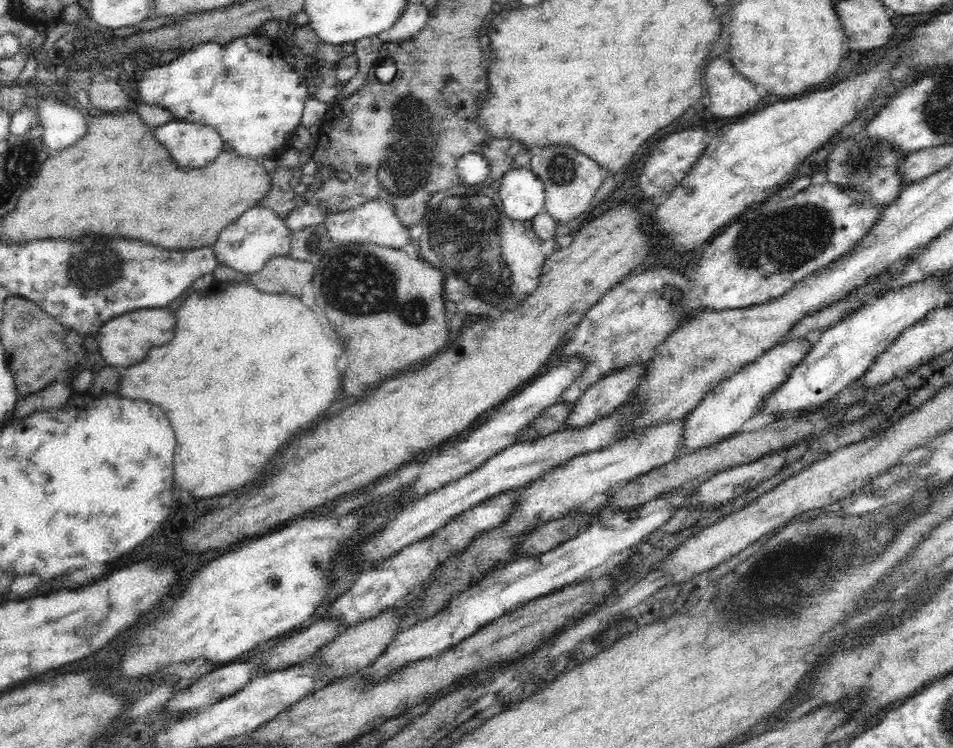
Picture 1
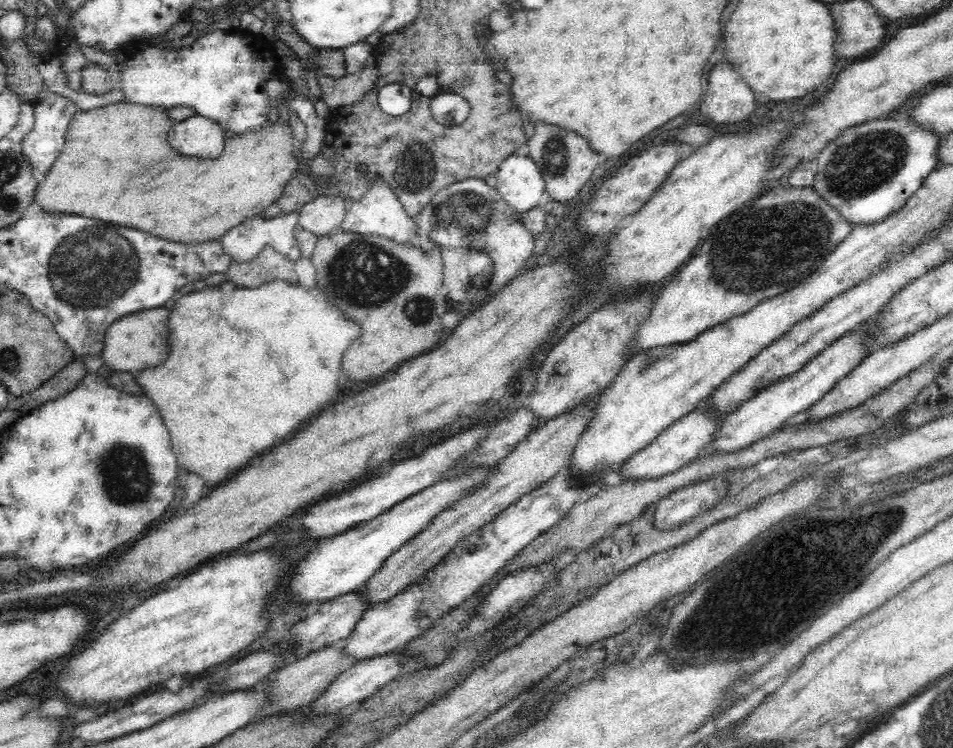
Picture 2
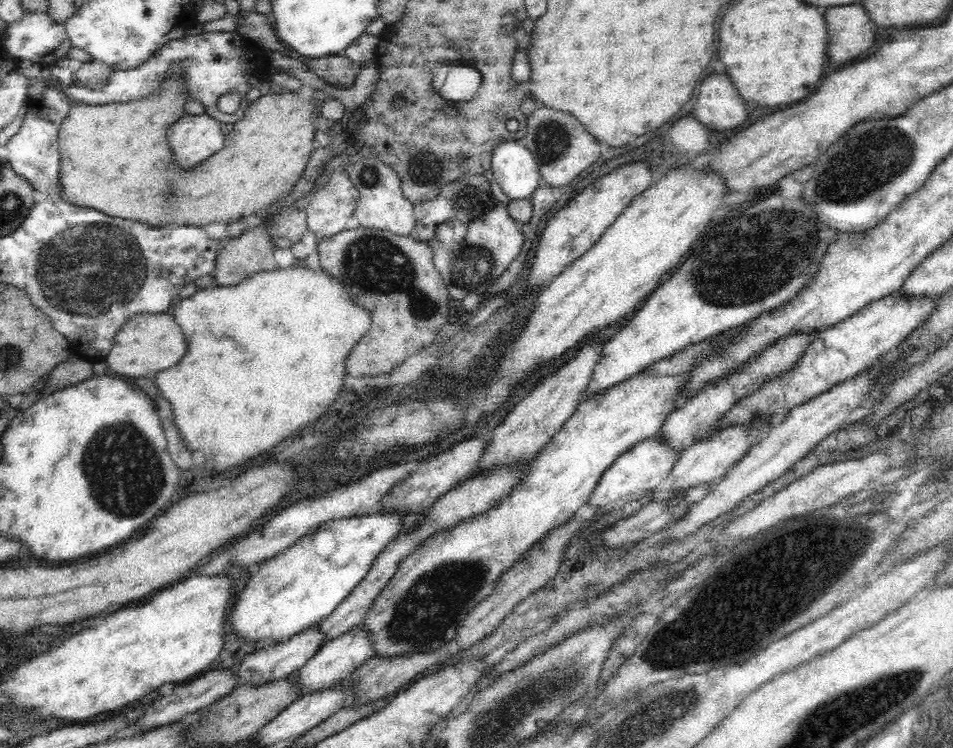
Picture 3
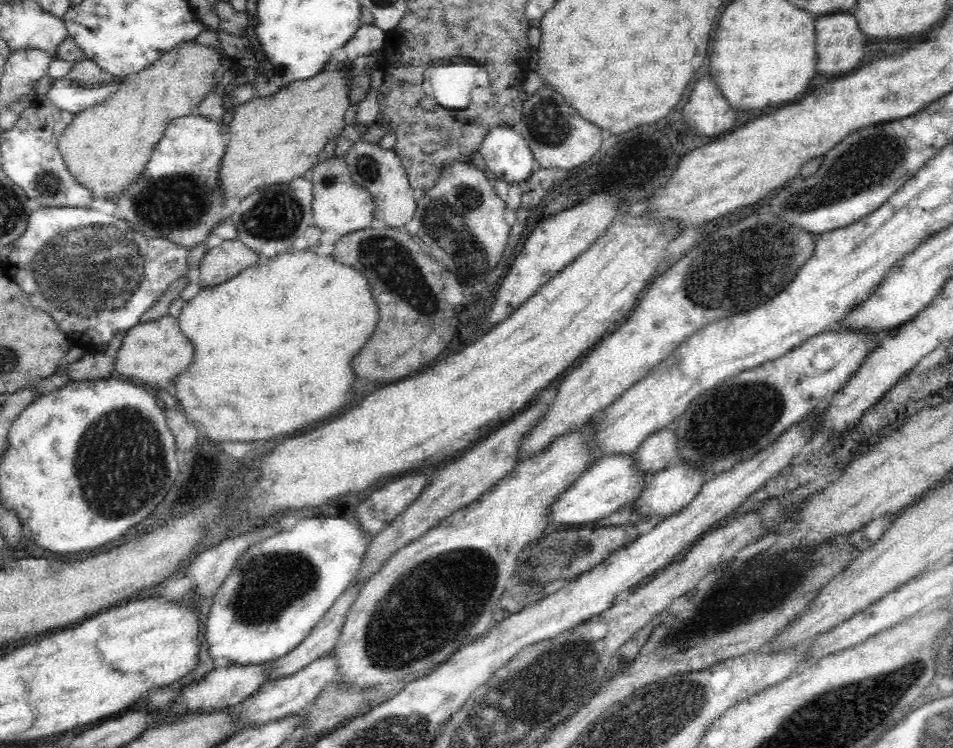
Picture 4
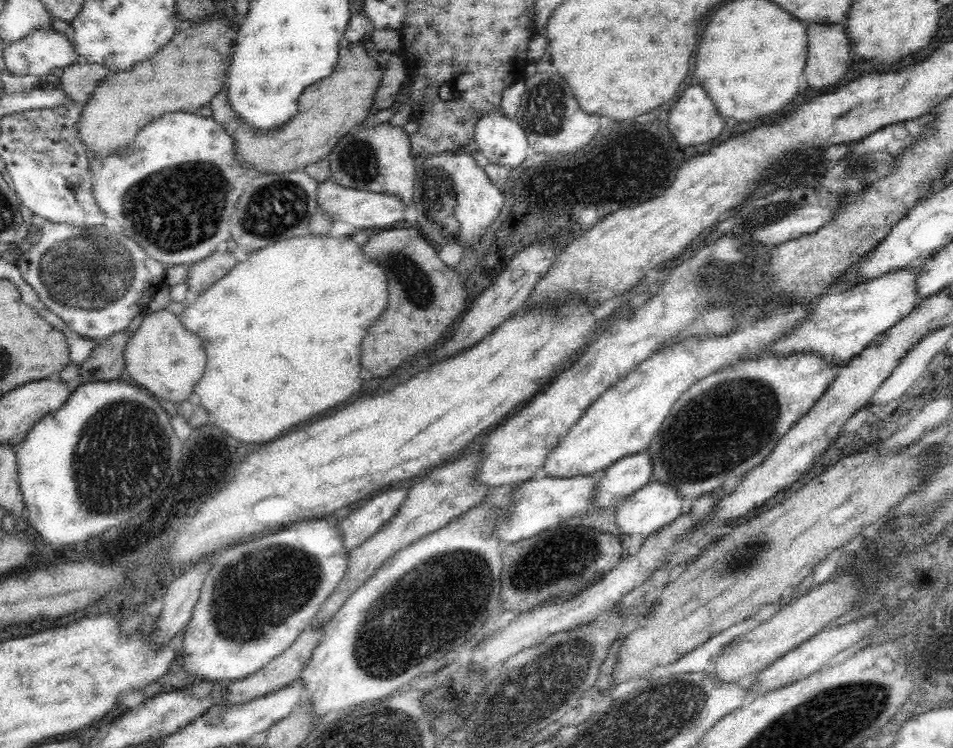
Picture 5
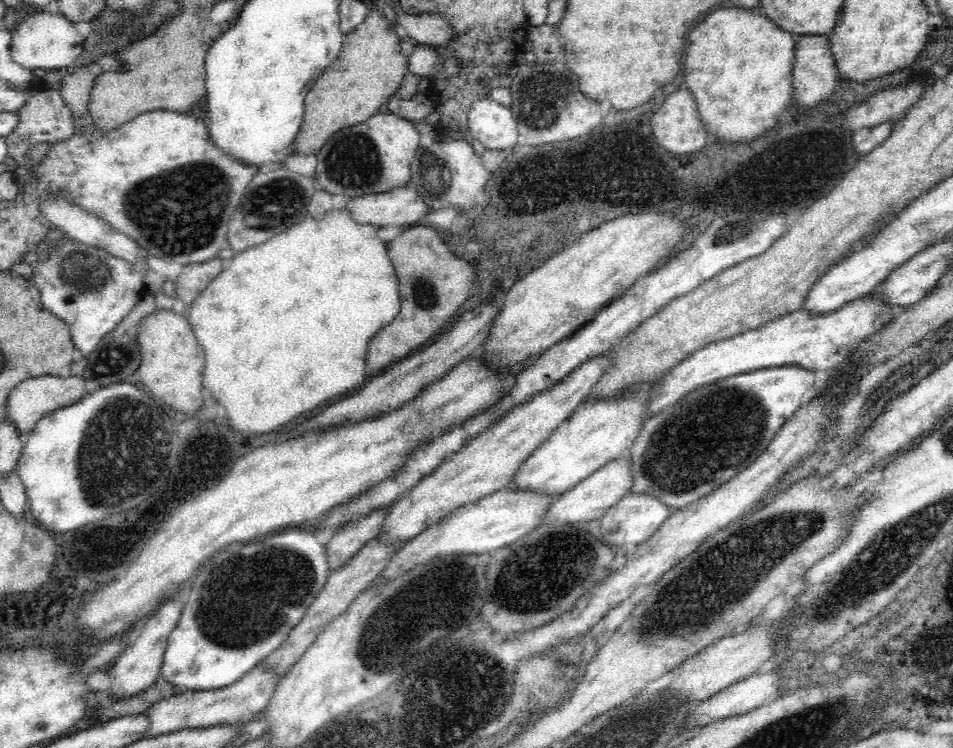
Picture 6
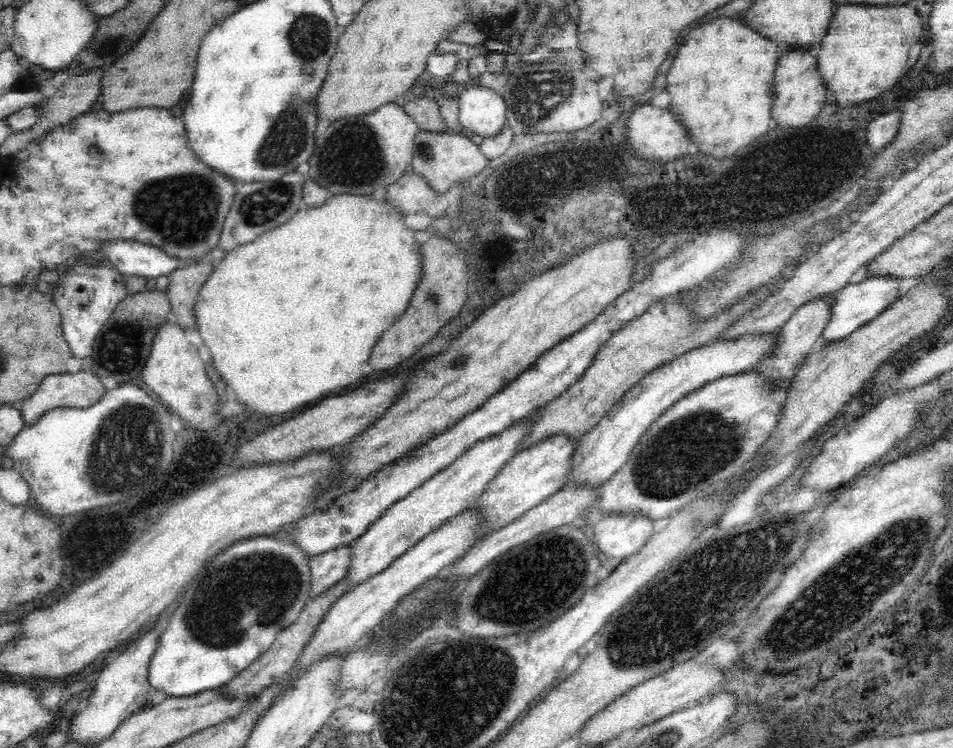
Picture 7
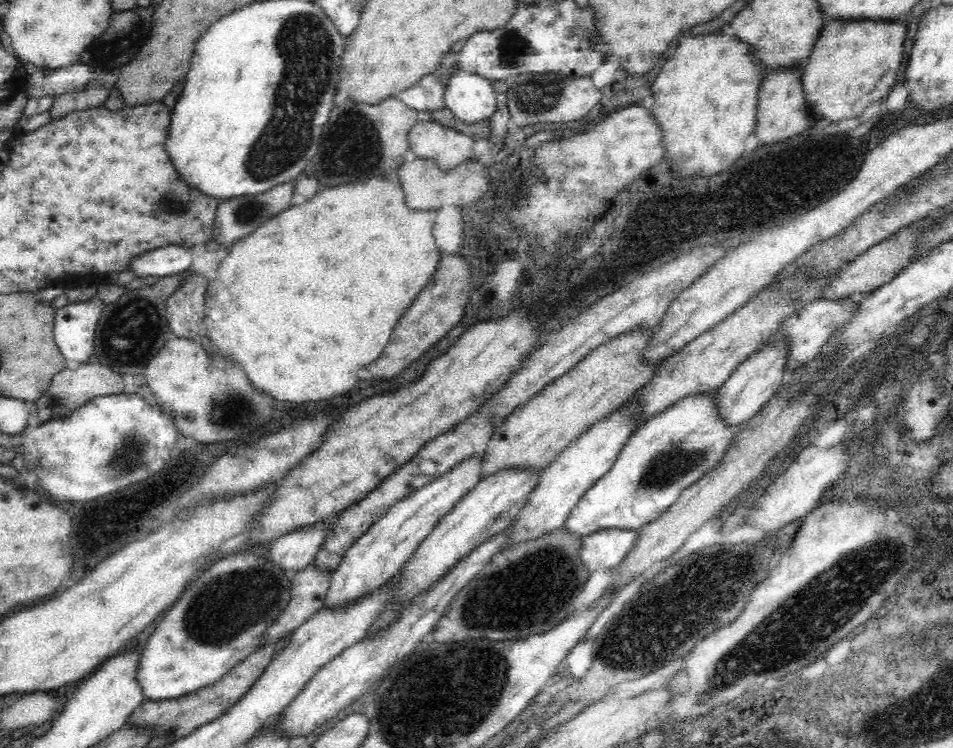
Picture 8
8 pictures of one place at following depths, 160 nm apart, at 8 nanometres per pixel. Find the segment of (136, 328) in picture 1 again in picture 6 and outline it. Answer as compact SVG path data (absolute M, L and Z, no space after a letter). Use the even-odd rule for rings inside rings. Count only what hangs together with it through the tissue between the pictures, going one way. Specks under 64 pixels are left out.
M158 308L138 325L136 334L140 352L140 365L136 370L134 382L155 398L166 402L170 412L182 416L192 416L202 405L202 388L205 355L198 343L187 317L173 310Z

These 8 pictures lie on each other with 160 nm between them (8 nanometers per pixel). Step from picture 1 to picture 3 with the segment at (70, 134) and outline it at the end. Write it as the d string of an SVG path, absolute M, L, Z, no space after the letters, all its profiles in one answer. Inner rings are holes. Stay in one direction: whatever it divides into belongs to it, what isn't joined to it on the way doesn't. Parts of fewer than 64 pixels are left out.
M46 88L38 100L28 103L22 126L7 142L9 154L6 161L10 163L14 172L30 183L35 191L48 192L53 198L60 196L62 192L58 176L61 163L58 133L62 121L69 112L69 103L70 100L64 92Z

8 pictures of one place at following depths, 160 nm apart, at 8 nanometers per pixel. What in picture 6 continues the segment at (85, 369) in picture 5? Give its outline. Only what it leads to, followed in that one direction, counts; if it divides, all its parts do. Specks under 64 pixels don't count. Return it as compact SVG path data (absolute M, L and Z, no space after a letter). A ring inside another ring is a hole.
M146 294L131 308L128 316L122 319L122 322L116 326L114 330L111 330L104 338L102 342L96 346L96 349L87 357L87 366L82 374L84 379L84 387L87 392L92 390L98 390L98 388L104 388L108 384L118 384L122 382L126 376L130 374L136 374L136 370L140 365L140 352L138 340L136 334L138 334L138 325L148 316L152 314L158 307L155 302L154 294ZM102 376L114 376L114 378L102 378Z

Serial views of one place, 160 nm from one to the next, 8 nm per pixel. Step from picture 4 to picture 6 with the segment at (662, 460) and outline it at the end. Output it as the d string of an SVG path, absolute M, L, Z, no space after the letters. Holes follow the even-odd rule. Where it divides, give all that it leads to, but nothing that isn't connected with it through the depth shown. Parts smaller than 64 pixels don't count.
M616 459L607 462L602 468L576 484L572 490L562 493L550 506L542 524L582 524L590 520L601 519L606 511L616 504L624 495L631 494L631 461Z

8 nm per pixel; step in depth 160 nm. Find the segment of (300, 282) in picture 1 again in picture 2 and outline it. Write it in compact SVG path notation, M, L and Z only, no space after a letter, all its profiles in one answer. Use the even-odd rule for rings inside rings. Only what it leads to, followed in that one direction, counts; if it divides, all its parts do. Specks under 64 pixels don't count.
M264 247L260 254L247 263L232 262L226 272L227 282L244 288L258 288L267 281L285 280L298 284L296 264L272 247Z

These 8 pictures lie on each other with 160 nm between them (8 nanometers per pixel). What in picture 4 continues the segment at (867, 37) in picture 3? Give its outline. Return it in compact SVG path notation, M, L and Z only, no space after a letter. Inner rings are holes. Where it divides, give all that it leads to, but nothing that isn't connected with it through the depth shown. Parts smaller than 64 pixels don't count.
M838 13L837 15L825 15L818 17L815 22L816 32L816 70L822 76L830 76L830 78L840 78L844 74L848 74L848 70L854 70L860 64L862 56L864 56L864 47L866 36L860 30L858 21L854 14Z

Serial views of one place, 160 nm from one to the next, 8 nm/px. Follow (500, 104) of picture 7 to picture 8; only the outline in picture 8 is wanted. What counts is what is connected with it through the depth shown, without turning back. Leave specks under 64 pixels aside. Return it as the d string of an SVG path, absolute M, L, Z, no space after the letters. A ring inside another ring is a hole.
M458 70L445 87L445 106L466 124L488 122L496 112L497 96L491 80Z

